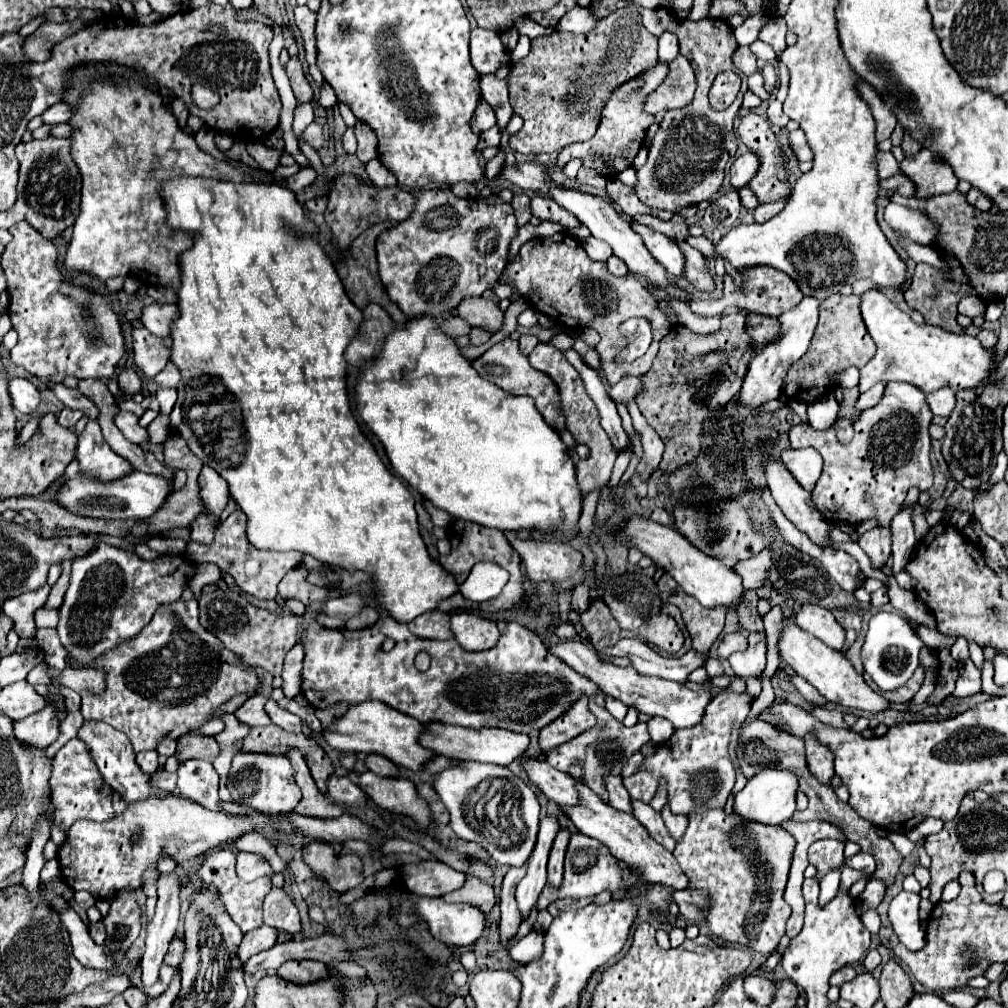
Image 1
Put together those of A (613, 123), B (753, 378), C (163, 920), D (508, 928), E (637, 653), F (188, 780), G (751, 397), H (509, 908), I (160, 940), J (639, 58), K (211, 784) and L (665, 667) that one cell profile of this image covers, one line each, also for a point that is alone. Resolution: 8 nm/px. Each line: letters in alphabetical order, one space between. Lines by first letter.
A
B G
C I
D H
E L
F K
J

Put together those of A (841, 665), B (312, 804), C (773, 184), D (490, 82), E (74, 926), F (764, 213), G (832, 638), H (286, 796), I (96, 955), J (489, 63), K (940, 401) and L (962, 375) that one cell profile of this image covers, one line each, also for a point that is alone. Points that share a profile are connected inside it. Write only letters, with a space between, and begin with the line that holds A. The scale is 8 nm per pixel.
A
B
C
D
E I
F
G
H
J
K
L

